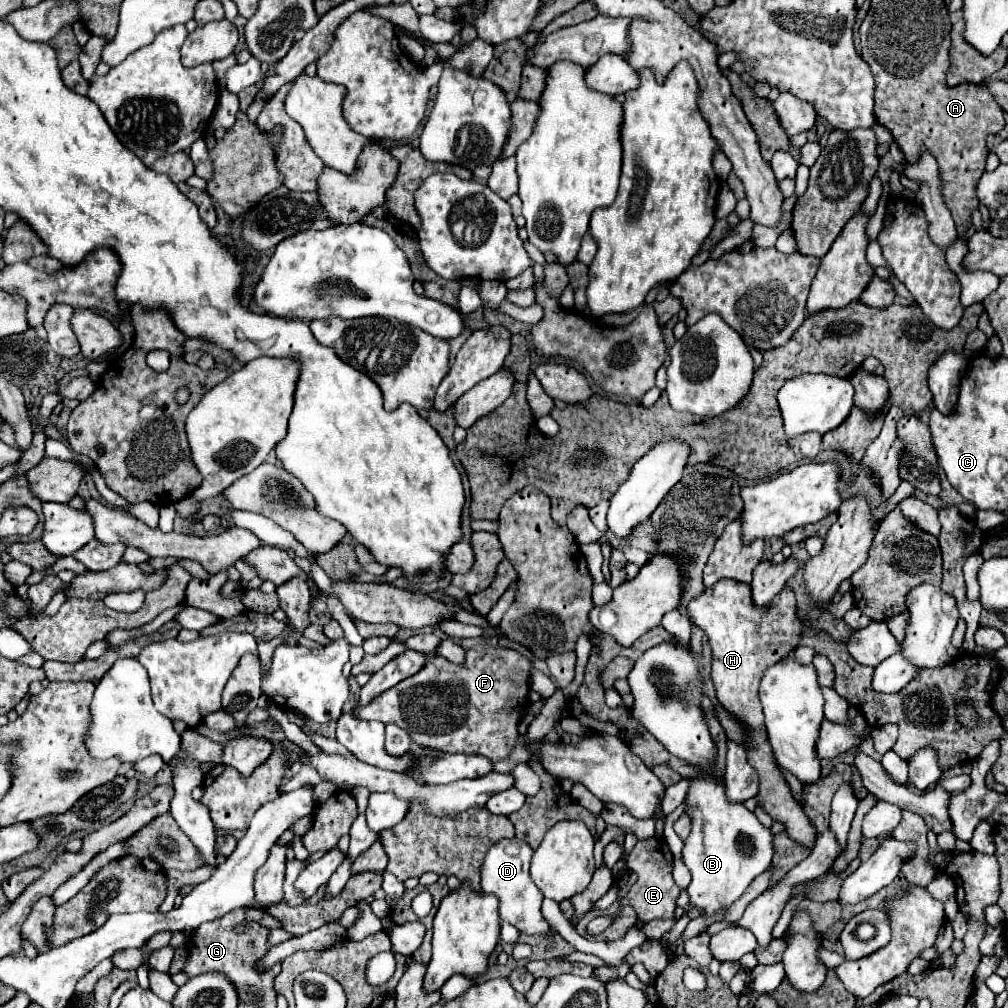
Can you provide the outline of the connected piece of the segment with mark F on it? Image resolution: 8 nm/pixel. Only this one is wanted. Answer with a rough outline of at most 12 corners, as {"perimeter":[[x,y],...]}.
{"perimeter":[[477,644],[357,710],[445,752],[511,756],[531,660]]}

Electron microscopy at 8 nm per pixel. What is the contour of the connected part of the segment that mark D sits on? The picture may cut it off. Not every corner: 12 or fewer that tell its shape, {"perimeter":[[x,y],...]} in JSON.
{"perimeter":[[516,837],[493,844],[481,890],[525,934],[545,934],[533,850]]}

